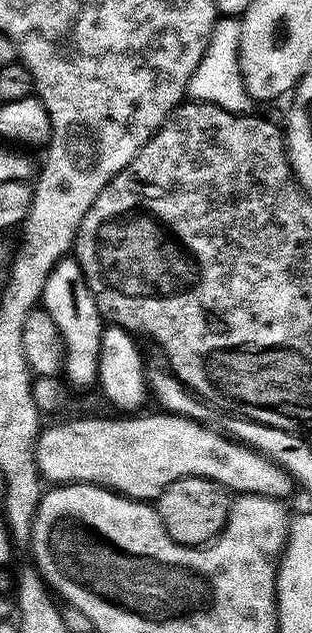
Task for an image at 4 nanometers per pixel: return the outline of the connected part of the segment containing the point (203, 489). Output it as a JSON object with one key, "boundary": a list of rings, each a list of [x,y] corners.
{"boundary":[[[185,477],[173,481],[157,500],[157,510],[169,537],[186,547],[201,547],[210,543],[227,526],[227,515],[233,499],[227,488],[205,477]]]}

